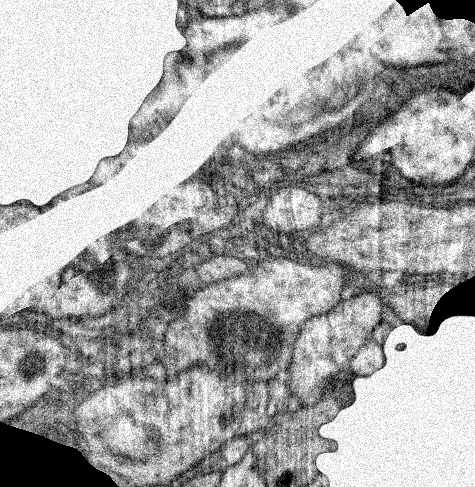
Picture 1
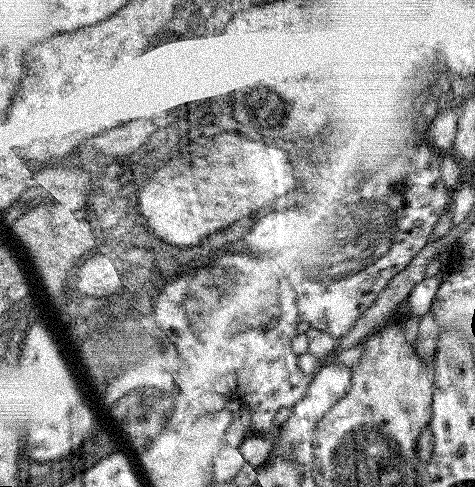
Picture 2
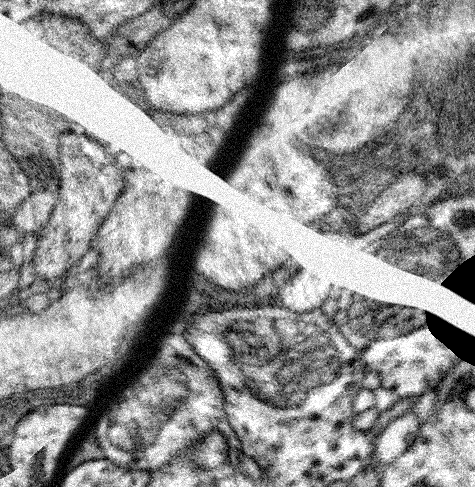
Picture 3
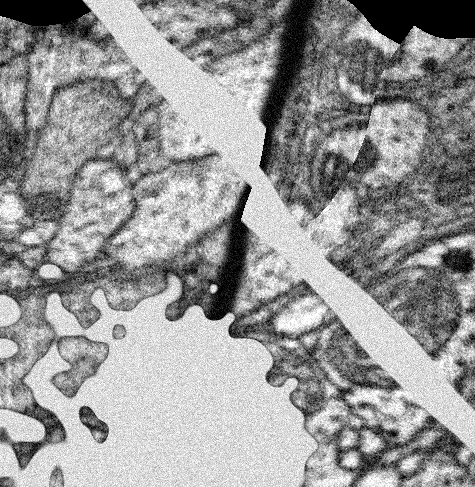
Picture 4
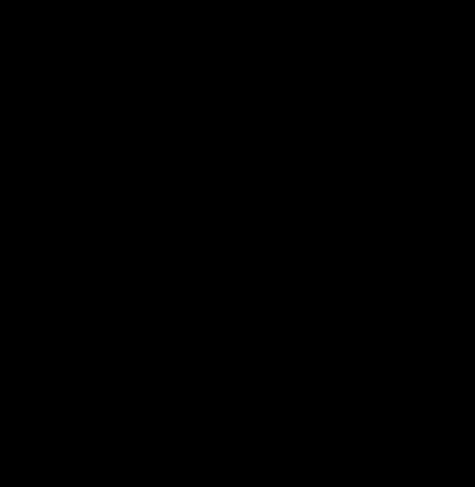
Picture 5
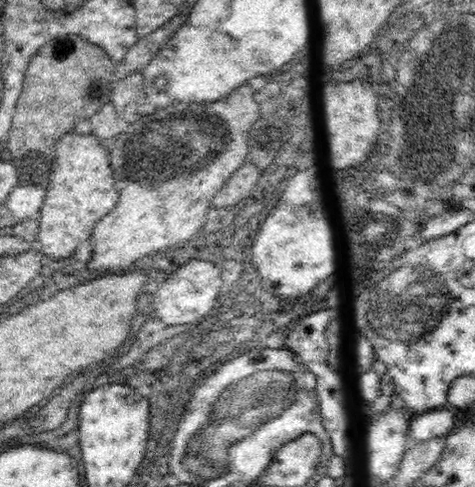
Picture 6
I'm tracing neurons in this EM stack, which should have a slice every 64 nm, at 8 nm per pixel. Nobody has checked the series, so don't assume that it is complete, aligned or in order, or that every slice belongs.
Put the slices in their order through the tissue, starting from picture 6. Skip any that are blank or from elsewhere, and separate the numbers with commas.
6, 1, 3, 4, 2

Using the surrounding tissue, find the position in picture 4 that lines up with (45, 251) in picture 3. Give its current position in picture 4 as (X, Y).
(53, 256)

